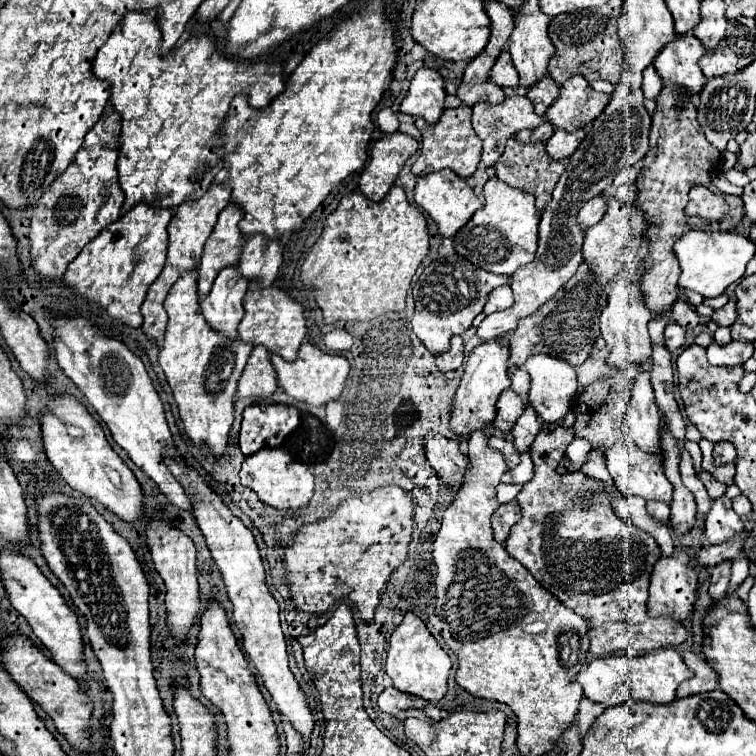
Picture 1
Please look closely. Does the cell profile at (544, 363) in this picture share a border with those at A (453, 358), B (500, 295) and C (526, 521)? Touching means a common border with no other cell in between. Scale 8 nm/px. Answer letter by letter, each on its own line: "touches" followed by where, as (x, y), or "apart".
A: apart
B: apart
C: touches (552, 424)

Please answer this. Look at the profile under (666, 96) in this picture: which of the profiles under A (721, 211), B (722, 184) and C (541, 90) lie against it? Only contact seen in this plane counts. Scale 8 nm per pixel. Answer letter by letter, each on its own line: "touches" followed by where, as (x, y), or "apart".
A: touches (688, 194)
B: touches (713, 183)
C: apart

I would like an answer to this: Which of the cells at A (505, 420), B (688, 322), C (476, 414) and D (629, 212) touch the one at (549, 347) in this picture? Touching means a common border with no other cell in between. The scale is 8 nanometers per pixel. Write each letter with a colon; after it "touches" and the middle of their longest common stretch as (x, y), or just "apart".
A: apart
B: apart
C: touches (509, 353)
D: touches (593, 272)

